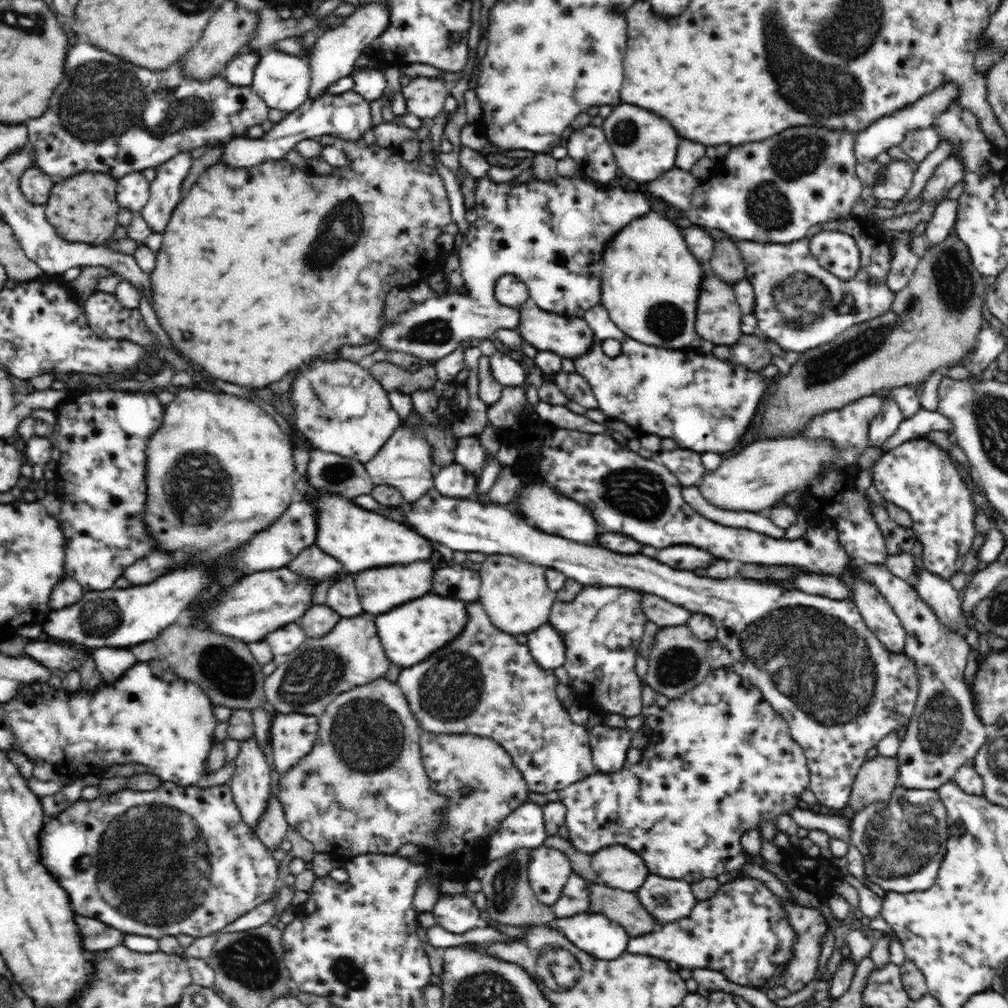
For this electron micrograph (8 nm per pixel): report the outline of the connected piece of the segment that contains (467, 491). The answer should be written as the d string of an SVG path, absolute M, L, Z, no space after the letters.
M457 463L441 468L434 476L434 486L442 496L461 499L472 498L477 489L476 477Z

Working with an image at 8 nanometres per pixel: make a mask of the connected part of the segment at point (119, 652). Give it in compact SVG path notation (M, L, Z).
M102 647L93 649L92 655L105 682L112 682L138 662L128 648Z

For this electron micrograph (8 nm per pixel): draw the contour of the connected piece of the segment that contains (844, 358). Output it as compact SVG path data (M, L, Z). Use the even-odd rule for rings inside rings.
M950 233L942 242L931 245L918 261L909 283L900 292L895 292L892 314L896 318L892 318L892 314L887 312L868 322L851 326L832 342L801 352L799 359L791 366L792 372L776 382L776 390L764 406L758 438L778 438L788 430L794 430L796 435L796 430L803 430L816 415L836 411L859 398L878 394L878 390L882 388L914 386L929 378L934 370L956 366L960 358L964 358L970 350L975 350L982 322L987 322L988 316L982 316L987 285L985 277L973 266L965 243L956 234Z

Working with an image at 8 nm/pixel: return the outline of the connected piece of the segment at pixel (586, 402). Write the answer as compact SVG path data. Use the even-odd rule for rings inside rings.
M560 371L553 376L558 388L569 398L570 402L580 404L586 410L600 411L600 405L597 404L590 385L580 374L576 372L567 374Z

